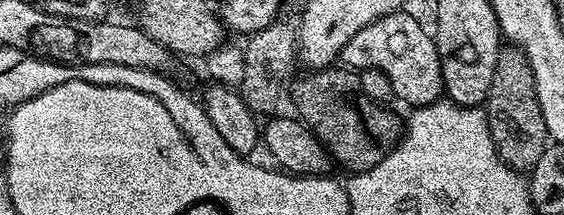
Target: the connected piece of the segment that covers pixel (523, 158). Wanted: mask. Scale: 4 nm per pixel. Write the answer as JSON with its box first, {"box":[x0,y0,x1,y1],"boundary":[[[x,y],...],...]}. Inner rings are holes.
{"box":[484,47,548,171],"boundary":[[[506,47],[501,50],[484,110],[500,159],[517,171],[531,170],[547,147],[548,130],[542,118],[541,105],[538,104],[533,70],[519,48]]]}

